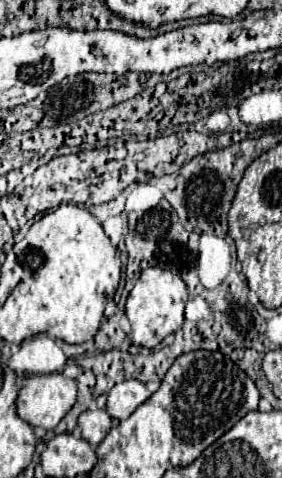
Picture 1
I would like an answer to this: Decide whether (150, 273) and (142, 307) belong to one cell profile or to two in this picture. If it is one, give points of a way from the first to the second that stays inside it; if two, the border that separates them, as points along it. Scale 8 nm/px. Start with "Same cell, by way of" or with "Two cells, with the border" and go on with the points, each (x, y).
Same cell, by way of (154, 291)

